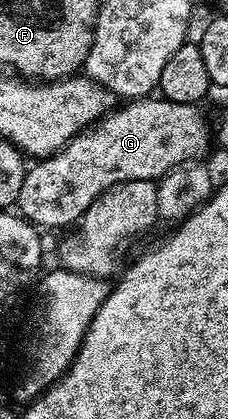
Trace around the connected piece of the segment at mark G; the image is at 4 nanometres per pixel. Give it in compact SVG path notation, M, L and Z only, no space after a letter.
M143 97L122 106L103 115L89 129L75 135L55 155L39 158L35 162L38 164L35 167L33 164L27 170L16 207L35 227L45 229L45 227L66 227L69 223L70 226L77 224L82 214L89 209L92 201L96 201L100 193L115 187L118 183L145 179L161 180L162 176L181 167L183 163L202 157L210 147L210 139L212 143L212 127L202 120L197 106L173 103L172 100L161 97Z

